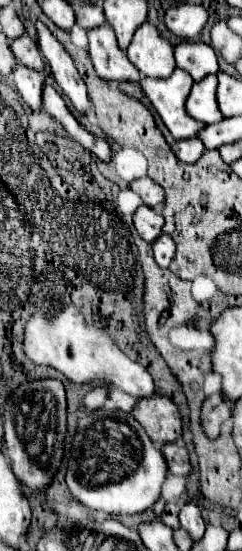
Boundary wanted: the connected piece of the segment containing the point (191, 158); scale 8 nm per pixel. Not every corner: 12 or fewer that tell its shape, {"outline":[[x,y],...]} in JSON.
{"outline":[[155,112],[167,144],[181,162],[193,164],[205,152],[199,138],[175,140]]}

